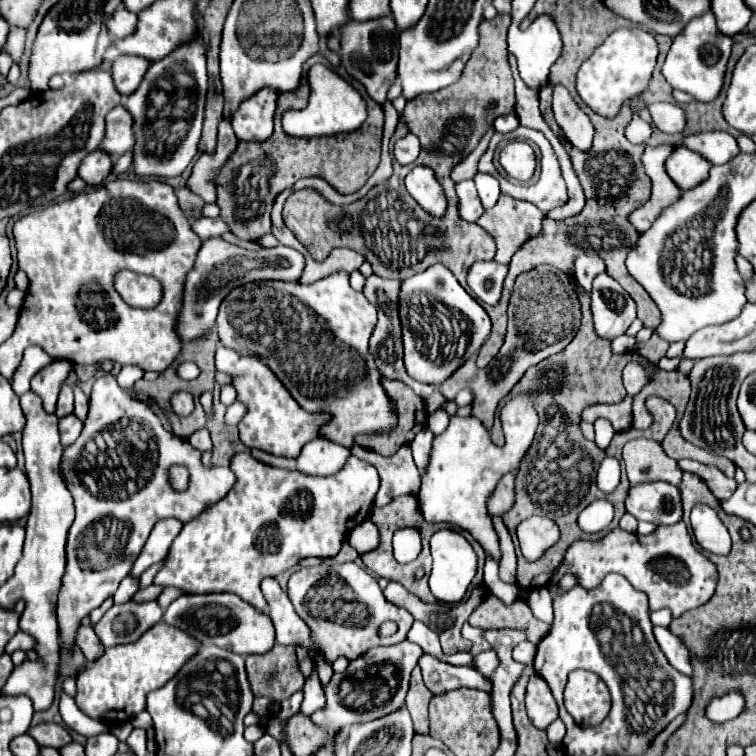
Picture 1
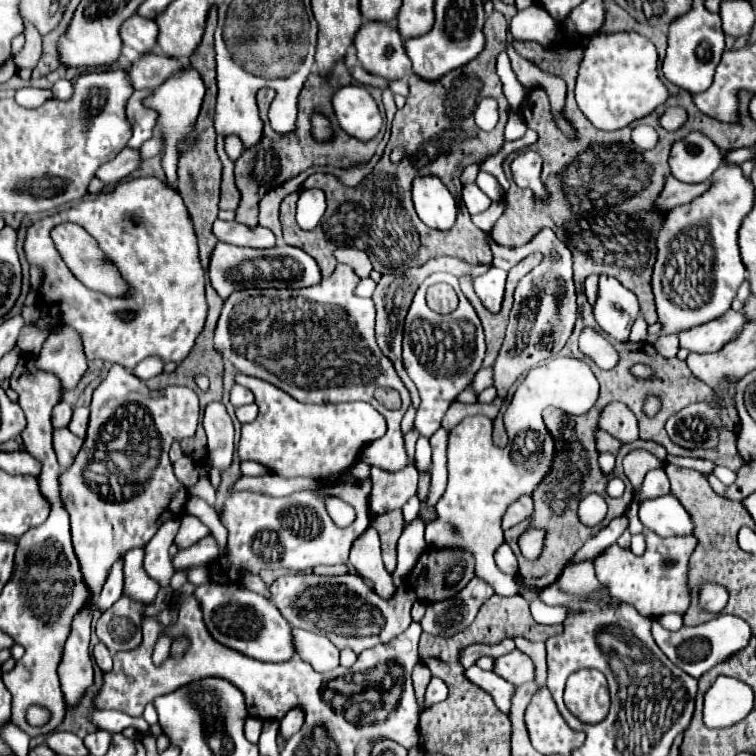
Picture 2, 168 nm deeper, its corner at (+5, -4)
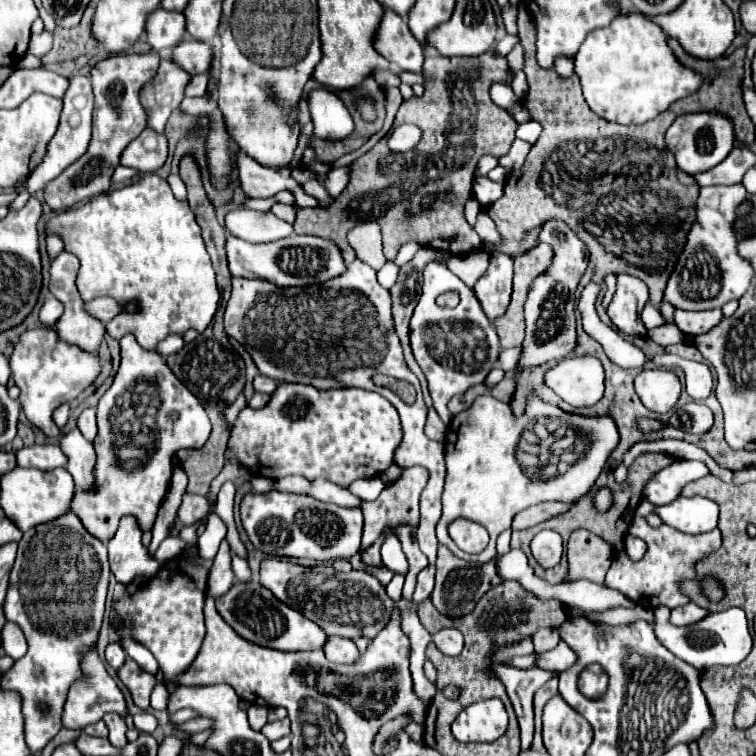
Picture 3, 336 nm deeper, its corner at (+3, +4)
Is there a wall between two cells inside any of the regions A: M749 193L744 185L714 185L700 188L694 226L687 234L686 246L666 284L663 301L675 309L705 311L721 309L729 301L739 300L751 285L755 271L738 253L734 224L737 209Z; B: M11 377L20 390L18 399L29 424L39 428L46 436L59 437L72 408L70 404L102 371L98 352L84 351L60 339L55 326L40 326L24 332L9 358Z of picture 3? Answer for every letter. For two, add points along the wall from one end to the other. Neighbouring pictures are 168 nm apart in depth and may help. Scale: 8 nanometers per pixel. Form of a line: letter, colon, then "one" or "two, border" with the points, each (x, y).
A: one
B: two, border (69, 405), (64, 402), (51, 414), (51, 419), (60, 429)

